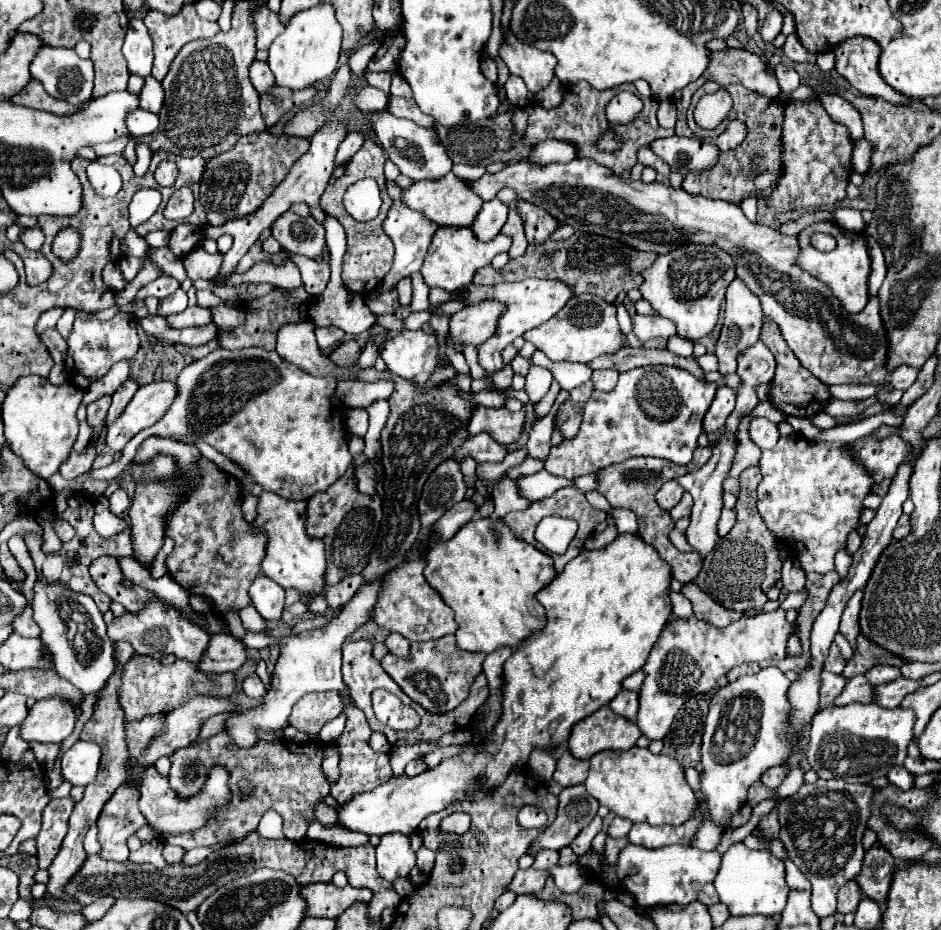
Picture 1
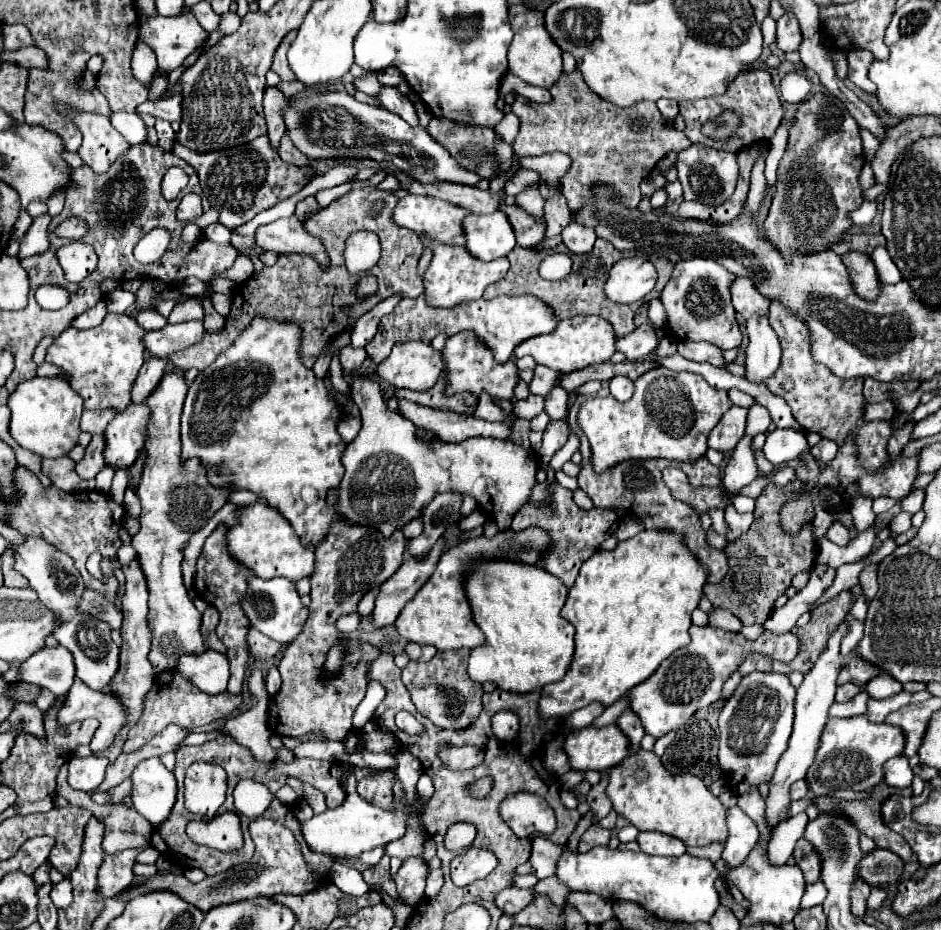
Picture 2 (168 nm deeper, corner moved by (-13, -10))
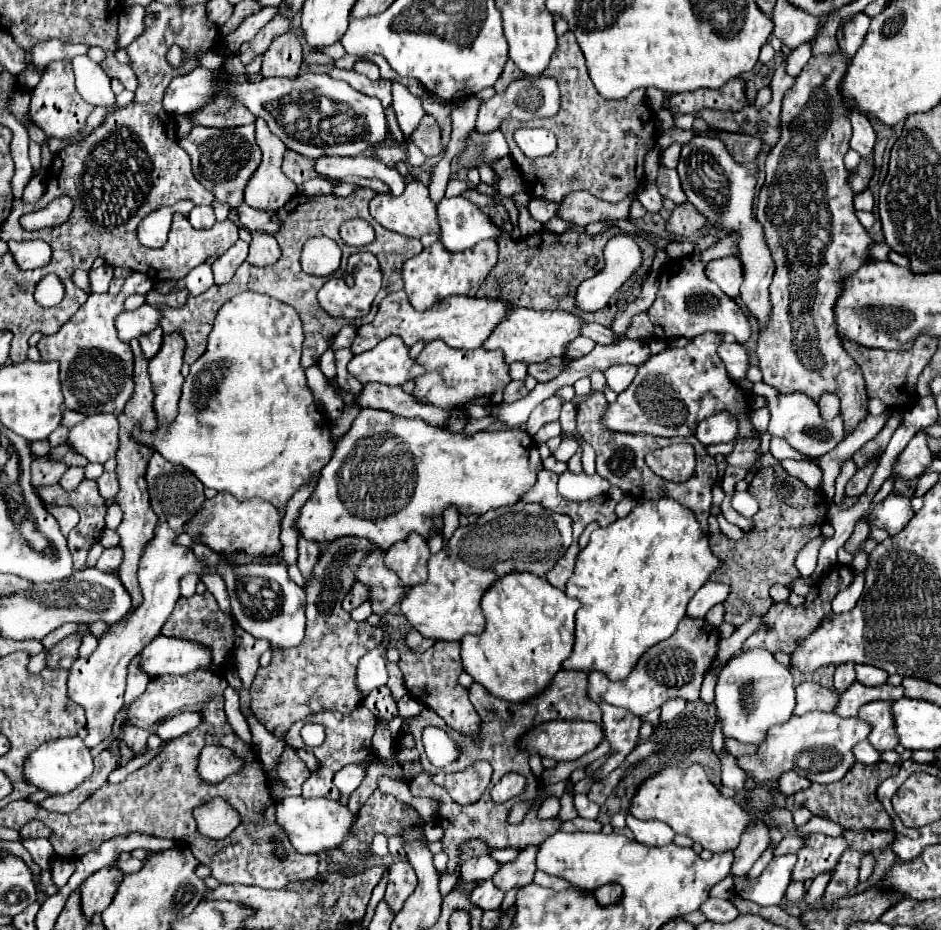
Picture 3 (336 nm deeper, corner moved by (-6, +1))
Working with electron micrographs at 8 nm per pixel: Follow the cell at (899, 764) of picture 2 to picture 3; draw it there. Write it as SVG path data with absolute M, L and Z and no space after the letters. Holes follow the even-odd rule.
M862 741L862 743L858 743L858 745L854 747L854 757L856 757L856 761L860 761L860 763L864 763L864 765L876 765L876 763L882 761L880 751L874 749L868 741Z

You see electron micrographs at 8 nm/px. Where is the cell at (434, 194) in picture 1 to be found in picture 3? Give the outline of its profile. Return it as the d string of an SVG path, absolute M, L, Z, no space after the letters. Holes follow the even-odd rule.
M414 181L410 183L402 195L392 195L392 193L378 193L372 201L370 201L370 215L386 229L408 235L408 237L420 237L426 233L434 233L438 235L438 211L436 211L436 203L430 199L428 187Z

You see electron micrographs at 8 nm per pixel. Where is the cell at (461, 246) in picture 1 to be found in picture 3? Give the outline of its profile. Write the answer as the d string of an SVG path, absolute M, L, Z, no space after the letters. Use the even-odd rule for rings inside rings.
M436 241L428 249L422 249L418 255L414 255L404 263L402 267L404 291L408 293L410 303L418 311L432 307L434 301L440 301L450 295L476 295L482 281L494 269L496 261L498 261L496 241L482 241L462 253L450 253L448 249L442 249L440 241Z

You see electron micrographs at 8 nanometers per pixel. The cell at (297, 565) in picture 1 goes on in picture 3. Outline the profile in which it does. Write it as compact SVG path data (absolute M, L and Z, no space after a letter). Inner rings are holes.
M218 493L214 499L208 499L202 511L186 525L186 533L192 537L200 535L202 543L220 555L230 553L254 553L256 557L270 557L270 553L282 553L280 543L280 523L284 515L262 499L238 501L230 493Z

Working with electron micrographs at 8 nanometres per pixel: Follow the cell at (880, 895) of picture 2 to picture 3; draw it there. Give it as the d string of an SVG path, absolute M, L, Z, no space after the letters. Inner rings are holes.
M864 855L860 865L860 883L866 883L874 871L874 855Z

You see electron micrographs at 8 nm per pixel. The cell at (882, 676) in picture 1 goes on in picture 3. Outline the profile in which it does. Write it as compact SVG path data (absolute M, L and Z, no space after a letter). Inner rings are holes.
M856 664L855 672L857 681L868 687L884 685L888 681L888 673L884 669L876 669L872 665Z

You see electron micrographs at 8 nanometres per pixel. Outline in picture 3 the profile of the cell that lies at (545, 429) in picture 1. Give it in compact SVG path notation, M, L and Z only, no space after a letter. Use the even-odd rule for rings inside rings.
M550 397L546 401L542 401L542 405L538 405L538 409L534 409L534 413L530 415L528 423L526 423L526 431L528 435L536 435L536 431L546 425L546 423L552 423L552 421L558 421L558 415L560 415L560 407L562 407L562 401L558 397Z

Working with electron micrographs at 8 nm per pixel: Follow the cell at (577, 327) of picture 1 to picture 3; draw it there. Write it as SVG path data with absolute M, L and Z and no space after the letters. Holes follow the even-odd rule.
M516 307L512 313L492 331L486 339L484 349L502 349L506 363L524 361L524 363L542 363L550 357L564 357L566 347L580 335L584 319L568 311L534 311Z

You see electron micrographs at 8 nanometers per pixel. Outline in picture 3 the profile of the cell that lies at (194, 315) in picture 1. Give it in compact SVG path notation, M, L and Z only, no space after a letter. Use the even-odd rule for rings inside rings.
M142 305L136 311L124 311L116 319L118 337L122 341L138 339L140 335L150 333L150 329L160 327L160 321L162 321L162 311L150 305Z

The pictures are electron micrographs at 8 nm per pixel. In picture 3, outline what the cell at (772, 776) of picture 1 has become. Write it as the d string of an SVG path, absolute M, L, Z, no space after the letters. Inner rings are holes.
M784 773L784 775L780 777L778 785L780 785L780 791L782 791L784 795L794 795L796 791L806 789L806 787L810 785L810 781L804 779L804 777L798 777L798 773Z

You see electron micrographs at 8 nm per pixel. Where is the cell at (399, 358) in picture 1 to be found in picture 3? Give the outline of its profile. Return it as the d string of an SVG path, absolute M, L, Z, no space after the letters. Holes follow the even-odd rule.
M388 337L374 349L354 355L348 363L348 371L362 383L386 383L404 385L410 379L422 375L422 365L410 357L410 349L400 337Z

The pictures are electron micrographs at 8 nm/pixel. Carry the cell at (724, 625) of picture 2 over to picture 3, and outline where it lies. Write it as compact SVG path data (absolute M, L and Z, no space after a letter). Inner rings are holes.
M722 603L714 605L714 607L706 613L706 621L708 621L710 625L714 625L714 627L720 627L722 621L724 621L724 605L722 605Z

